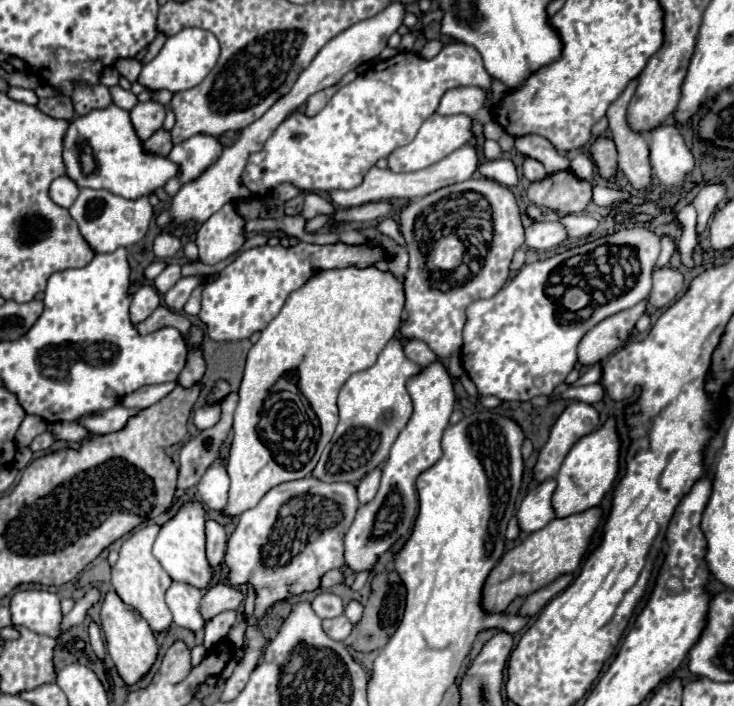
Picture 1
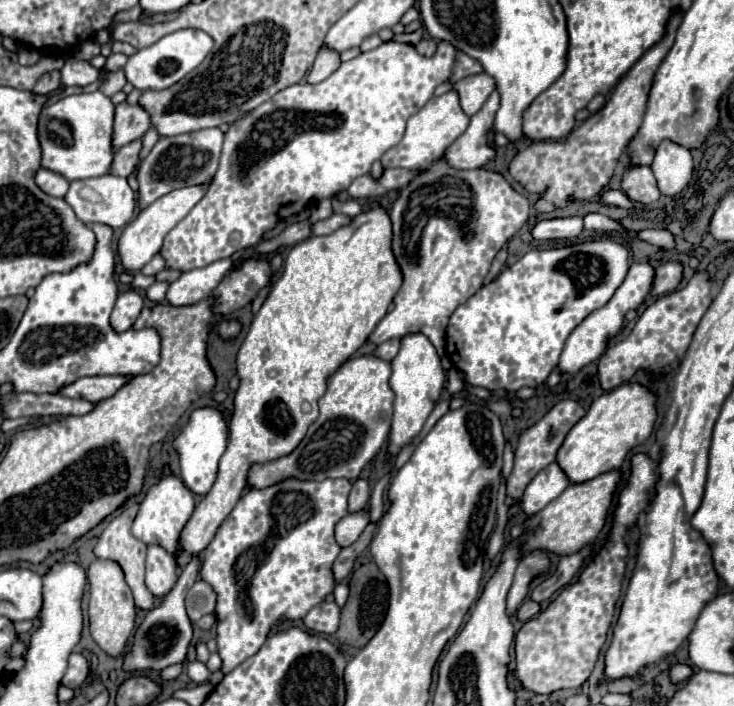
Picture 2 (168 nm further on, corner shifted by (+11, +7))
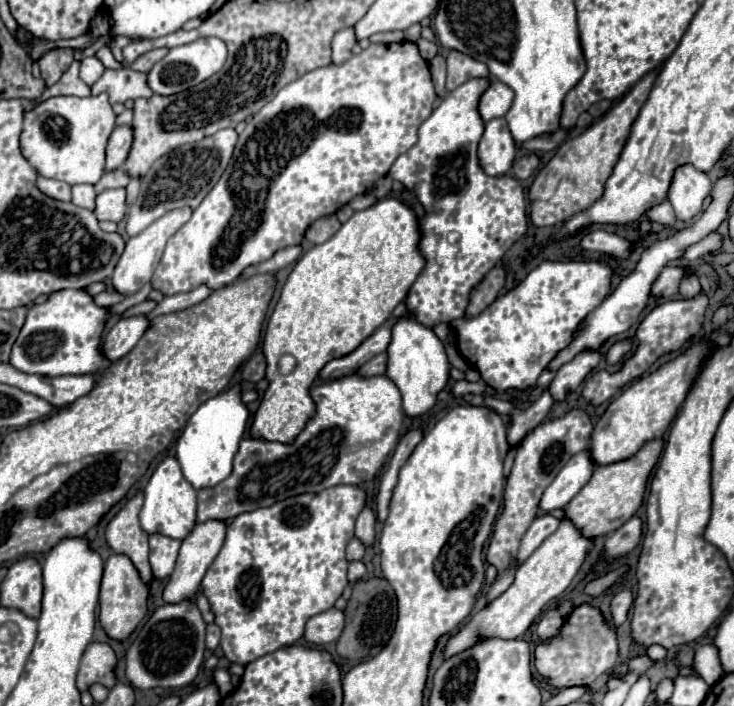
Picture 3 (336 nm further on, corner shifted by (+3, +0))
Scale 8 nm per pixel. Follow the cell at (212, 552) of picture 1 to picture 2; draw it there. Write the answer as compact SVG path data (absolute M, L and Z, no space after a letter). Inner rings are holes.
M193 554L191 560L181 568L179 580L177 580L175 588L171 590L171 594L167 594L157 608L149 610L143 624L137 628L133 650L125 656L125 664L123 664L125 670L149 670L149 668L163 670L171 664L185 660L187 646L193 638L193 628L191 628L191 620L185 614L185 602L183 600L185 600L187 590L195 584L199 570L201 570L201 558L199 558L199 554Z

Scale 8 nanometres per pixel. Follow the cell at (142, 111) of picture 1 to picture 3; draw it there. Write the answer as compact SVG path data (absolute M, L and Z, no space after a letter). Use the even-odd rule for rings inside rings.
M121 125L121 127L113 129L109 143L107 143L105 171L115 171L125 163L129 149L131 149L131 143L133 143L133 133L131 133L129 125Z

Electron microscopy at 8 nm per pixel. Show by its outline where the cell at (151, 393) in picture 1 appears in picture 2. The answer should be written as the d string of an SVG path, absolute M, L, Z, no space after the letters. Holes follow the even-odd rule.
M93 376L93 378L79 378L75 384L61 388L59 394L69 396L69 398L85 398L91 402L101 402L115 392L119 392L125 384L129 382L127 376Z

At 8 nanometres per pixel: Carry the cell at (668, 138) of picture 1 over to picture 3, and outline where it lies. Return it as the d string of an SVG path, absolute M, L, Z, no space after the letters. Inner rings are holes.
M693 165L679 167L669 187L669 201L675 209L677 219L691 221L693 217L697 217L709 193L711 193L711 181L703 171L697 171Z

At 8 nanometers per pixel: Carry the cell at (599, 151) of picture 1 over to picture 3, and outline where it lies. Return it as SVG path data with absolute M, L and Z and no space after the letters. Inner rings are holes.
M657 69L647 73L635 87L631 87L599 121L589 125L579 137L569 137L555 153L555 157L537 173L531 189L529 189L529 205L531 205L531 223L537 227L551 227L555 223L563 223L573 213L587 209L593 201L597 201L603 193L603 185L611 175L619 153L629 137L631 125L643 107L653 81L657 77Z

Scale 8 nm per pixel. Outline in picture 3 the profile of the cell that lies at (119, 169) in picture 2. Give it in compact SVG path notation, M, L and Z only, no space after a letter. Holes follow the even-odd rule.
M117 169L117 171L109 171L105 173L93 187L95 187L95 193L101 193L105 189L117 189L117 187L127 187L129 183L129 177L125 175L123 169Z

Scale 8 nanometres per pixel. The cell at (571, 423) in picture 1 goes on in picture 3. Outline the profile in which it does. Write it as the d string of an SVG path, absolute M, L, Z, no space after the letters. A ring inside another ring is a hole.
M573 409L561 419L541 423L539 427L529 431L525 439L519 443L511 475L507 477L507 483L505 483L503 513L495 521L493 535L489 539L489 549L487 549L487 563L497 569L497 577L507 567L515 567L515 557L517 557L521 537L537 517L539 499L545 487L549 487L549 483L557 477L561 467L573 457L573 453L579 453L589 445L591 431L593 431L593 425L589 415L581 409Z

